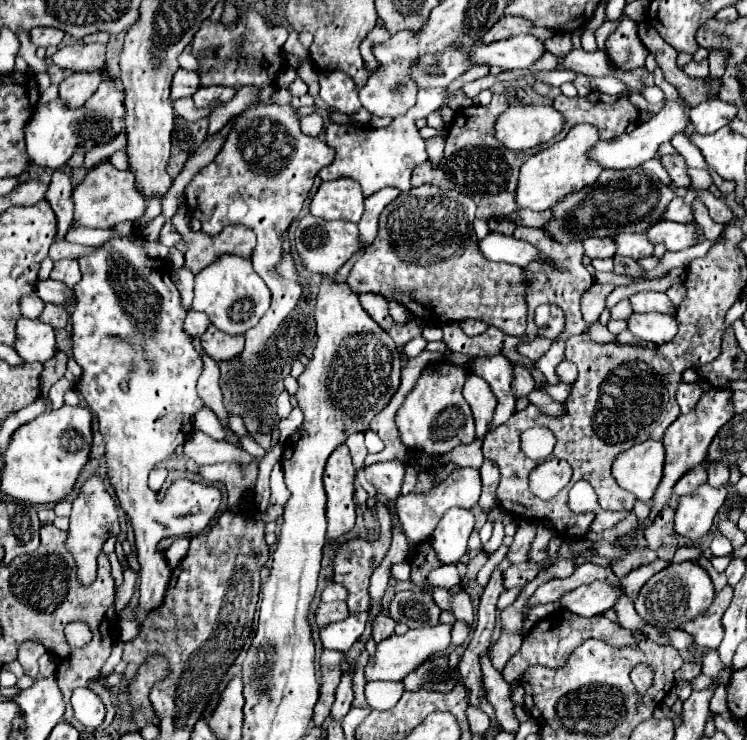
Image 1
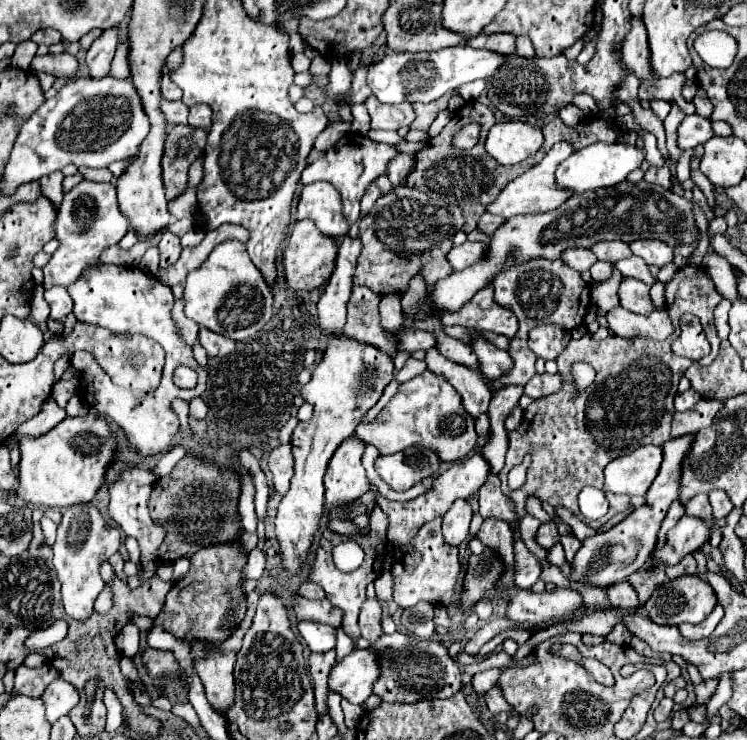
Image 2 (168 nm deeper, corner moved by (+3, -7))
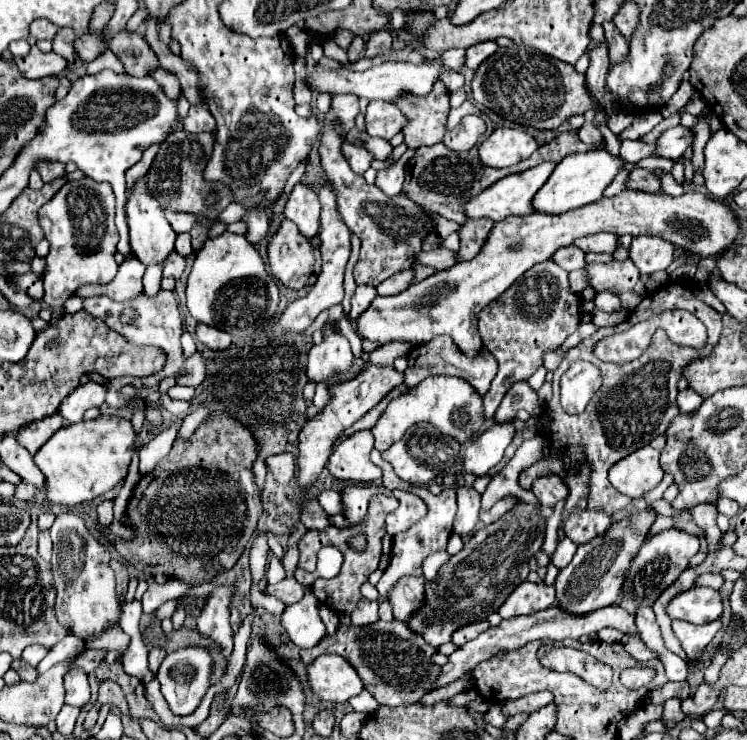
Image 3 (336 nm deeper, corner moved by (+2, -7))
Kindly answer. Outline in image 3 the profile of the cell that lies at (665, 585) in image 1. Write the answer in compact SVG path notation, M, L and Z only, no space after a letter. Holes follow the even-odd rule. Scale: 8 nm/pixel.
M708 587L688 589L672 599L672 603L668 605L668 615L672 619L684 619L696 625L716 621L722 615L720 593Z

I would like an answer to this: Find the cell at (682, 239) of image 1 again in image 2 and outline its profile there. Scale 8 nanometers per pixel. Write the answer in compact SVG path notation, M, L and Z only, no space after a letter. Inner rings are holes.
M653 239L653 241L633 241L629 247L631 247L633 255L643 257L647 265L663 267L665 263L669 263L673 259L673 247L661 243L659 239Z

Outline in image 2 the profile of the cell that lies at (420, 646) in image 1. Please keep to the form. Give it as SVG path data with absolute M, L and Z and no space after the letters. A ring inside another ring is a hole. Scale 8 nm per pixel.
M357 649L331 669L329 687L351 703L361 705L381 677L379 657L373 649Z

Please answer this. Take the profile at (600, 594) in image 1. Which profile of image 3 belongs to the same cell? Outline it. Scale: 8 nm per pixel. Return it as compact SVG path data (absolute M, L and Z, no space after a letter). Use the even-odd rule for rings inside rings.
M524 581L512 591L512 595L498 609L498 613L502 615L502 619L530 615L530 613L536 613L536 611L542 611L542 609L554 605L554 599L556 599L554 587L548 587L544 583Z

